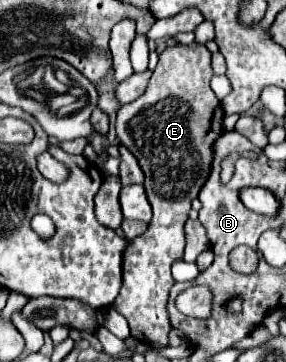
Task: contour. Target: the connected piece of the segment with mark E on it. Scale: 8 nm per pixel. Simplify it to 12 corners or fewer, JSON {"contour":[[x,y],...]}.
{"contour":[[172,45],[116,135],[154,209],[114,309],[168,341],[170,267],[222,133],[210,51]]}

